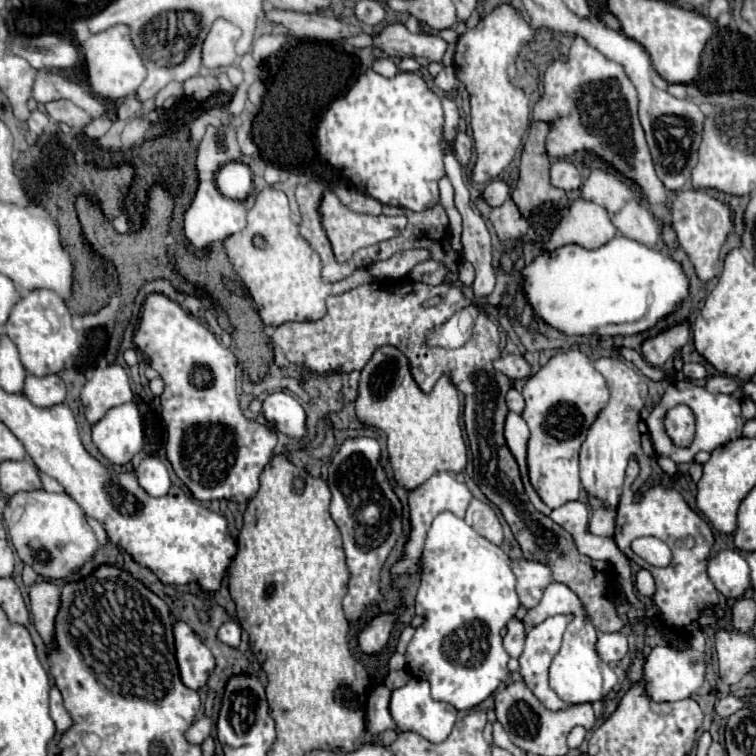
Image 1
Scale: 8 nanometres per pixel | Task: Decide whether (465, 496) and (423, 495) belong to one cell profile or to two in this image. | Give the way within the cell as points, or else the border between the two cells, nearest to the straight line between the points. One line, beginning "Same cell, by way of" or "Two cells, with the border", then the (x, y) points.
Same cell, by way of (444, 492)

